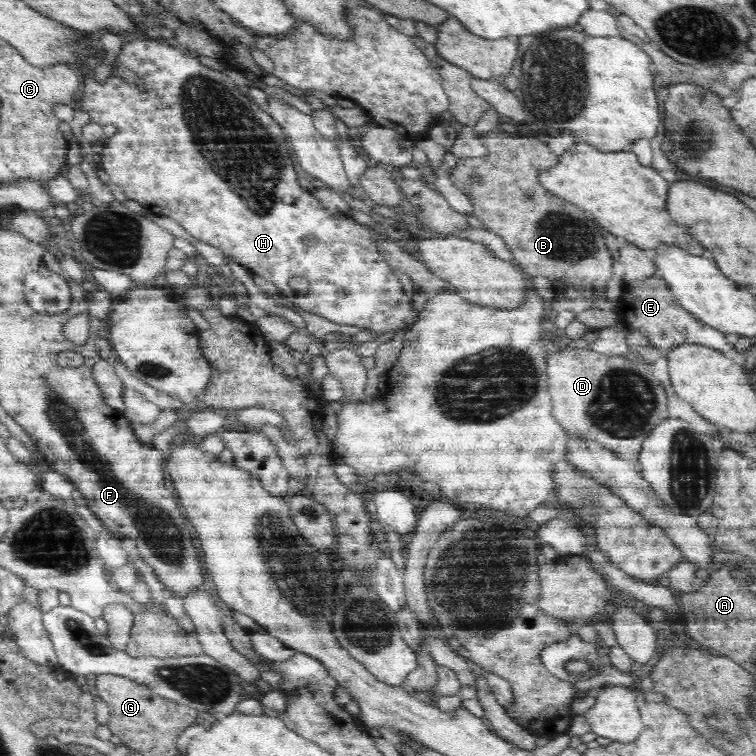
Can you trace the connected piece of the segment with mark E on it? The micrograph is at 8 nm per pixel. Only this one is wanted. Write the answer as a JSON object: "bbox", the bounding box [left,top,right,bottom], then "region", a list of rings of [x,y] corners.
{"bbox":[616,275,733,353],"region":[[[659,275],[625,284],[616,314],[622,324],[638,330],[650,341],[650,345],[658,348],[669,350],[681,344],[699,344],[724,353],[733,347],[726,333],[704,324],[691,312],[684,310],[669,290],[668,283]]]}

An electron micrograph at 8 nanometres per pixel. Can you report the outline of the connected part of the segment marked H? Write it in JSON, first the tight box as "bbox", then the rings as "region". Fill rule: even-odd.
{"bbox":[78,39,416,332],"region":[[[124,39],[120,54],[117,56],[120,64],[124,68],[130,68],[137,76],[143,77],[143,87],[132,86],[126,80],[118,80],[118,76],[110,75],[105,82],[98,82],[94,78],[94,71],[86,69],[85,72],[80,72],[82,78],[81,90],[82,98],[78,106],[84,111],[90,113],[92,122],[100,125],[112,124],[116,126],[117,132],[110,138],[105,138],[102,142],[99,152],[101,155],[101,164],[104,172],[108,174],[110,182],[120,186],[126,198],[138,202],[144,208],[152,208],[154,214],[160,216],[168,216],[172,220],[176,220],[187,233],[192,237],[207,243],[210,246],[220,248],[228,258],[232,258],[236,263],[254,270],[259,277],[266,281],[273,282],[280,289],[281,298],[295,307],[312,313],[320,314],[320,317],[328,318],[336,324],[348,324],[348,326],[358,326],[364,330],[372,330],[372,332],[390,332],[390,330],[398,330],[402,326],[411,326],[415,322],[416,310],[412,308],[412,304],[408,302],[408,298],[404,296],[404,292],[400,290],[400,282],[396,278],[396,274],[390,270],[392,268],[389,263],[381,256],[379,252],[379,244],[377,244],[377,236],[375,236],[372,228],[364,224],[358,224],[354,219],[346,219],[346,217],[336,217],[328,207],[325,207],[312,194],[312,192],[302,189],[298,183],[298,174],[292,163],[290,144],[286,138],[284,129],[272,118],[272,115],[263,111],[252,101],[250,97],[246,97],[238,88],[238,84],[226,75],[226,71],[215,71],[208,66],[200,63],[198,56],[192,55],[190,52],[180,50],[178,47],[171,46],[159,42],[159,39],[148,39],[126,41]],[[314,234],[316,244],[314,246],[306,246],[304,238]],[[294,276],[306,276],[310,282],[310,290],[306,294],[302,294],[302,298],[296,296],[296,292],[292,290],[288,282]]]}

